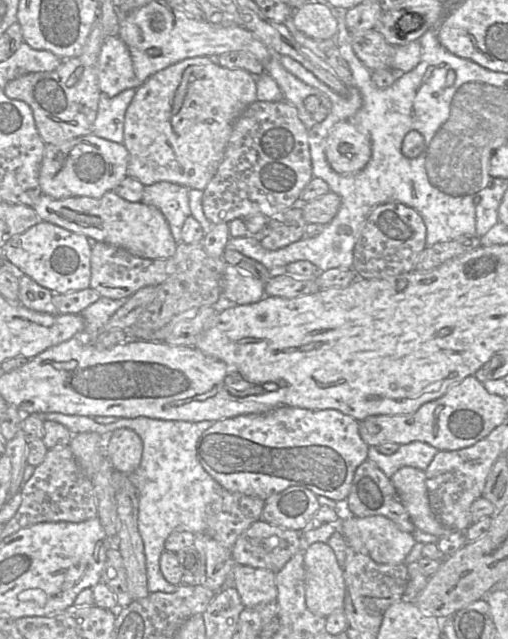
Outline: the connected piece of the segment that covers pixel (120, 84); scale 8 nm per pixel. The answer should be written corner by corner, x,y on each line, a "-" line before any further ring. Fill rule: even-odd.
118,36
103,39
97,59
97,81
101,93
110,96
142,84
135,75
130,51

